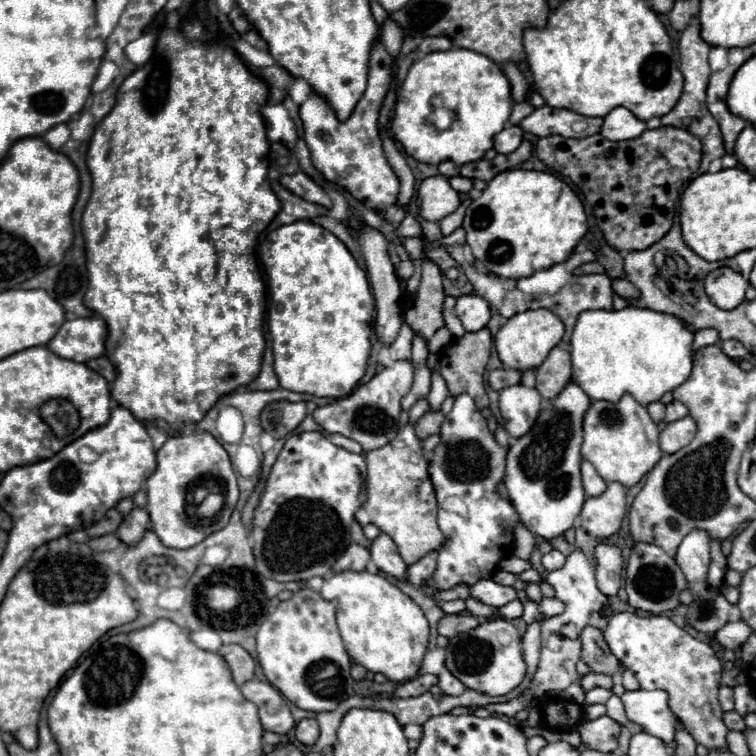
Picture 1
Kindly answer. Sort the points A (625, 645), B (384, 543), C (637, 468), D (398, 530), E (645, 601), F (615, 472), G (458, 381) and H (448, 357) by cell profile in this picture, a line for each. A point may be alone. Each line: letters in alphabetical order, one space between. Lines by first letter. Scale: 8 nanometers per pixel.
A
B
C F
D
E
G H

